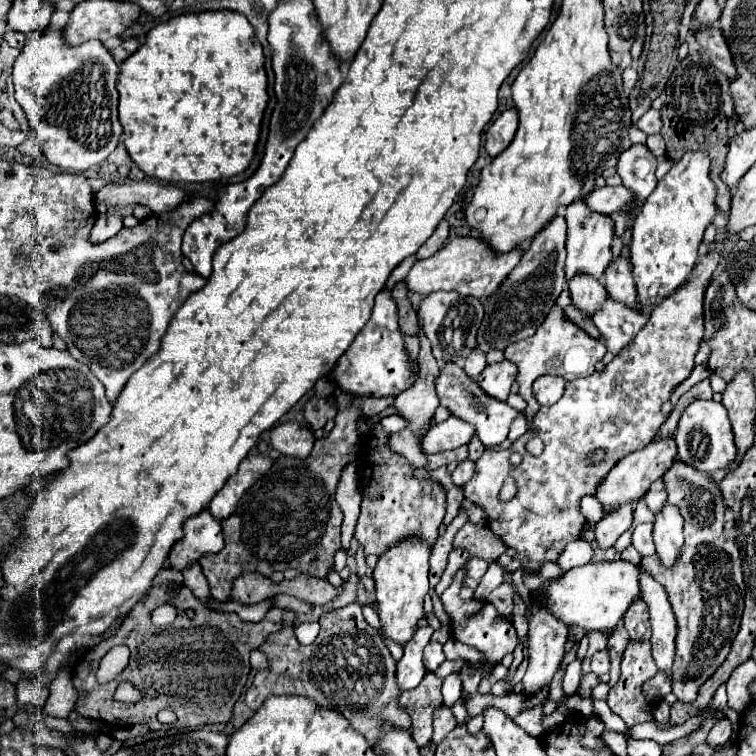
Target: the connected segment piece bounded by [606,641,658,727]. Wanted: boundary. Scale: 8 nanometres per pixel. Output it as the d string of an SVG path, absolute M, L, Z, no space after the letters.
M630 641L628 649L624 651L624 659L622 659L622 675L620 675L618 683L614 683L610 687L610 693L606 697L606 703L612 709L612 713L622 717L622 721L628 727L632 727L636 723L650 723L652 721L652 709L650 709L648 701L644 701L644 697L642 697L642 683L648 677L652 677L652 673L656 673L656 671L658 671L658 667L652 659L650 643L648 641Z

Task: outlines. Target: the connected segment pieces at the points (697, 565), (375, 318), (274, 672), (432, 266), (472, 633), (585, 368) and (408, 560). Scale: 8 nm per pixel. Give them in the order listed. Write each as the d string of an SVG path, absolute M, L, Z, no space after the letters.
M676 461L666 471L664 487L668 491L668 503L676 505L684 517L684 547L672 569L662 567L660 561L646 561L642 557L642 569L650 573L668 593L672 603L678 635L676 657L672 665L672 693L680 701L694 701L700 685L724 663L730 645L738 633L744 611L744 575L742 559L734 541L724 537L724 501L716 483L706 473L682 465Z
M382 291L376 295L376 305L370 321L358 333L348 351L338 359L334 369L334 383L352 393L364 393L364 397L386 397L398 395L402 389L408 389L416 383L416 373L412 373L412 365L408 361L404 349L404 335L396 325L396 303L390 297L390 291Z
M358 603L346 605L336 611L322 613L320 633L312 645L300 645L296 641L296 637L292 635L292 627L286 627L282 631L276 631L272 637L268 637L268 641L260 647L260 651L268 657L270 671L260 671L254 679L254 683L250 685L250 689L246 691L246 705L250 709L254 709L254 711L260 709L260 705L272 695L294 695L296 693L296 695L316 701L318 707L342 713L350 721L350 725L368 739L370 747L378 745L380 727L384 721L396 729L410 727L408 713L404 713L398 707L398 697L402 691L396 685L396 661L392 659L390 651L386 649L386 645L380 639L380 635L376 633L376 629L372 629L366 623L366 619L362 617L362 609Z
M454 237L450 239L440 251L436 251L432 257L424 261L416 261L410 269L410 275L406 275L404 285L410 293L418 295L430 295L434 291L452 291L456 289L458 293L472 295L472 297L490 297L498 287L500 281L520 263L520 249L498 255L488 249L488 243L484 243L480 237Z
M466 563L458 569L458 573L454 575L454 581L452 585L440 595L440 601L444 605L444 611L448 613L450 617L450 627L452 627L452 637L464 645L470 645L474 649L480 649L480 653L484 655L484 659L488 663L498 663L504 655L512 653L518 645L518 639L516 639L516 631L514 631L514 625L504 619L496 607L488 601L462 601L458 597L458 579L466 579Z
M558 305L552 307L548 317L556 317L556 319L544 321L530 339L518 341L516 345L508 345L508 349L504 349L504 357L508 357L508 361L512 361L518 367L518 377L516 377L520 385L518 393L526 399L527 407L524 413L527 419L532 419L540 408L532 392L532 384L538 377L558 375L558 377L564 377L566 381L588 377L590 373L594 373L596 361L600 361L606 353L606 345L602 341L592 339L576 323L572 323L570 319L564 319L566 315L562 307Z
M404 537L392 549L388 549L374 567L376 581L376 601L378 615L384 625L386 637L408 643L416 629L418 619L422 619L422 605L428 593L428 557L430 545L422 537Z

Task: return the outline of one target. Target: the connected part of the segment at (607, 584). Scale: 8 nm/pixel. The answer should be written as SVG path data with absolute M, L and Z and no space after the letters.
M602 561L586 563L582 567L570 569L562 579L550 581L540 597L542 605L548 605L560 621L566 625L576 625L582 629L612 631L628 611L628 607L640 597L640 567L628 561Z

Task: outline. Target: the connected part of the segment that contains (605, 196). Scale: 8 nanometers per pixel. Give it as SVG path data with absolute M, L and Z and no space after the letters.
M606 185L606 187L596 187L584 199L584 203L588 207L592 207L596 213L612 215L612 213L630 211L634 207L634 195L624 185L620 185L620 187L608 187Z

